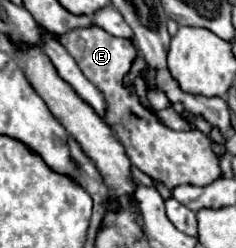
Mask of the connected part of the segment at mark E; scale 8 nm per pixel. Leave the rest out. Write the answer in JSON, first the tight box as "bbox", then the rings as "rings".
{"bbox":[61,27,219,191],"rings":[[[83,27],[73,29],[61,35],[61,45],[77,61],[81,73],[105,95],[107,113],[105,121],[125,147],[131,163],[147,173],[151,179],[163,183],[173,191],[179,185],[205,187],[219,179],[219,159],[211,149],[211,141],[201,131],[173,131],[165,127],[153,111],[149,111],[135,93],[133,85],[125,85],[123,79],[131,71],[133,61],[137,59],[137,49],[129,39],[113,37],[101,27]]]}

